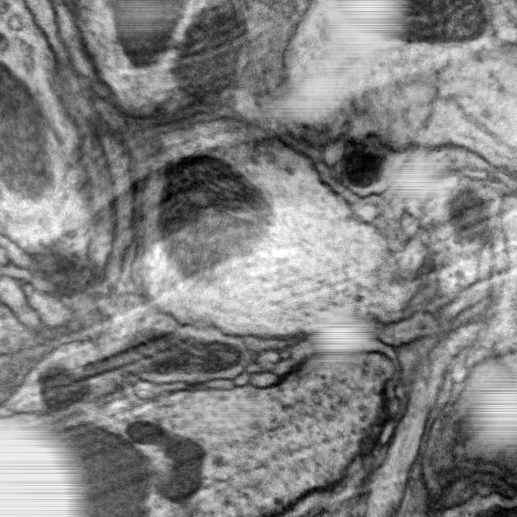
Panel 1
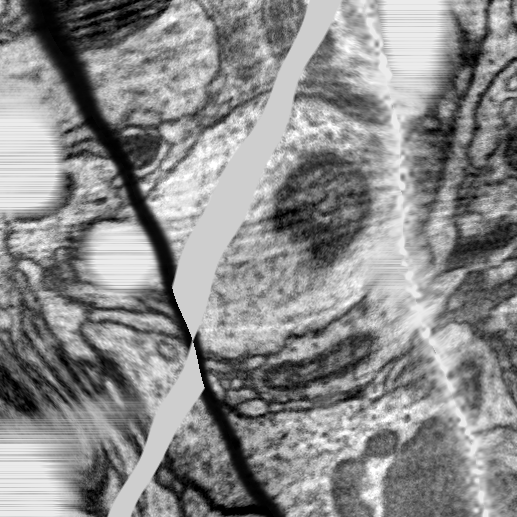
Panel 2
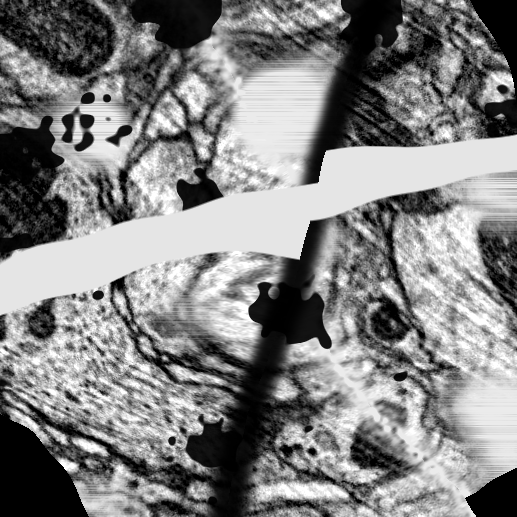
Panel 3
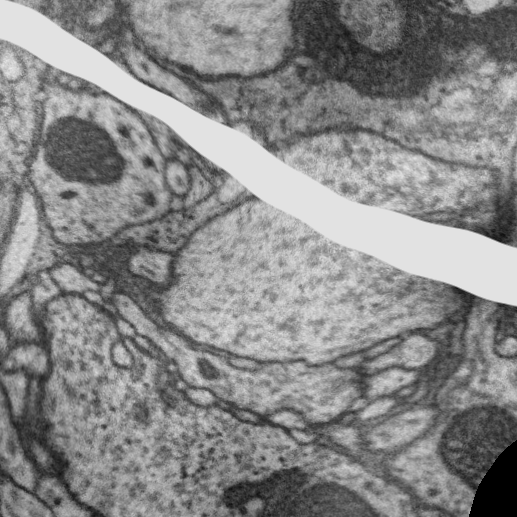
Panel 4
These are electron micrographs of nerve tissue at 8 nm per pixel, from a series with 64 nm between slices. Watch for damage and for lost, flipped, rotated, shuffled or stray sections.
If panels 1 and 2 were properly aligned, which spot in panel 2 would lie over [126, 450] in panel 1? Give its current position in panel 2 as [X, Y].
[400, 463]

